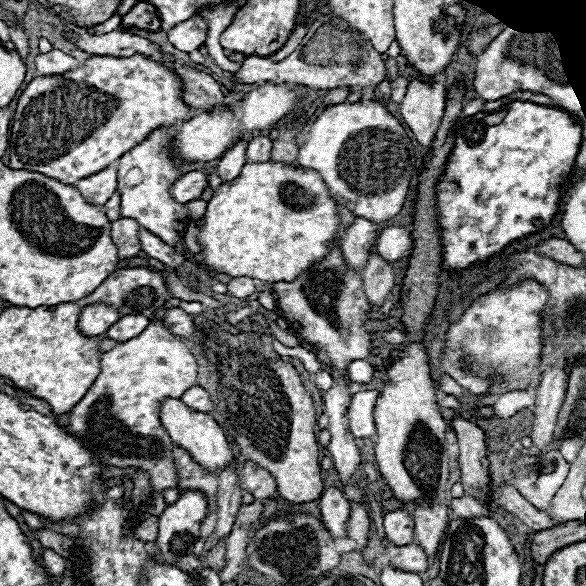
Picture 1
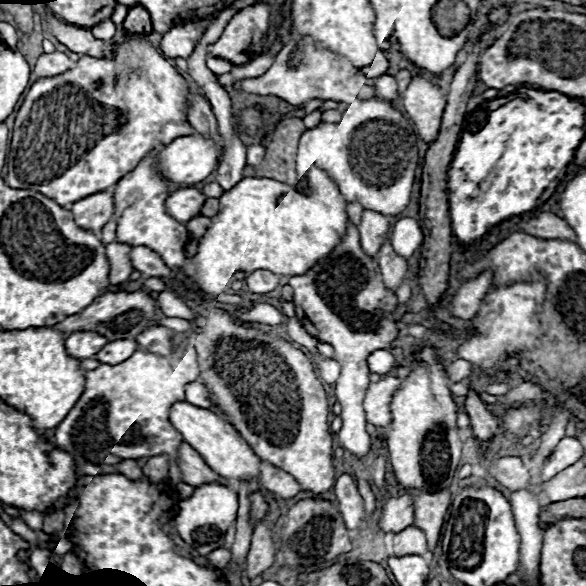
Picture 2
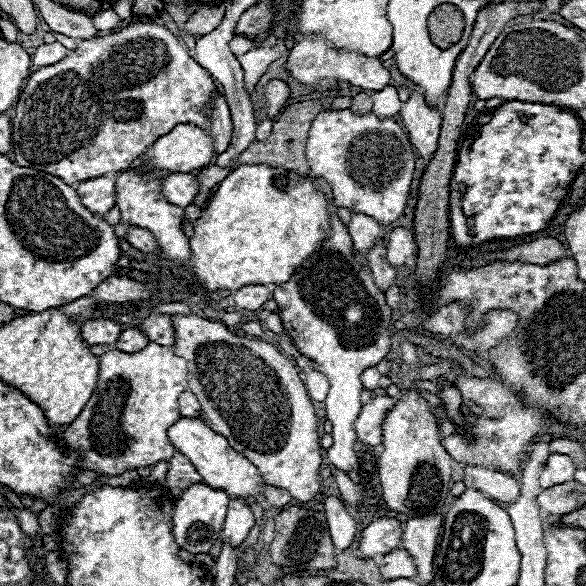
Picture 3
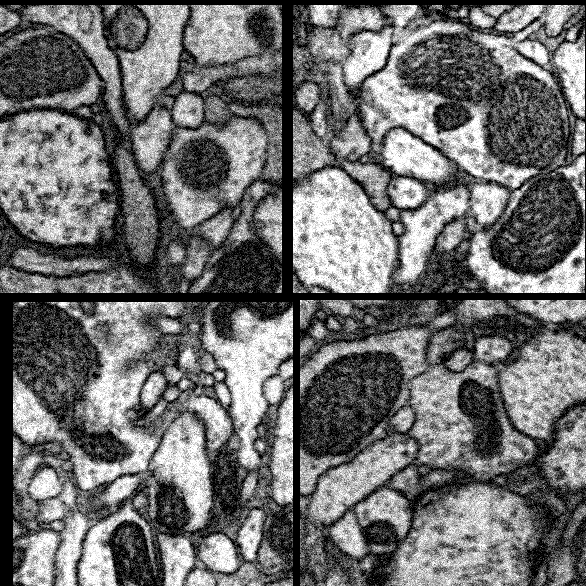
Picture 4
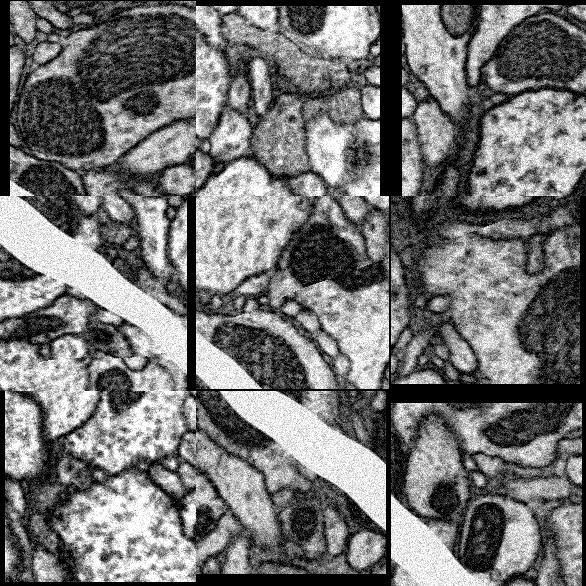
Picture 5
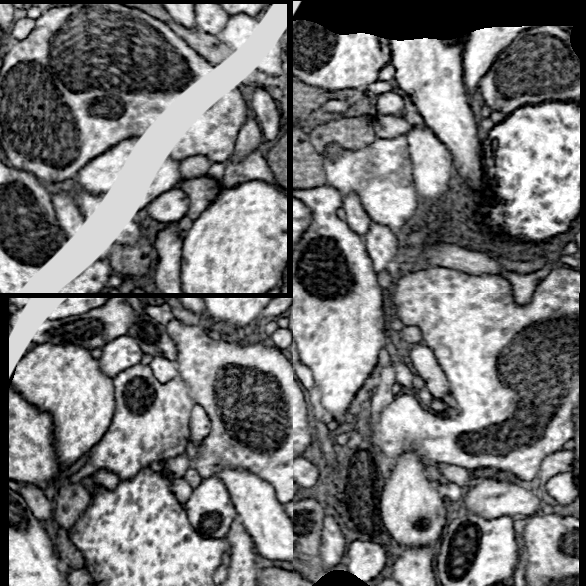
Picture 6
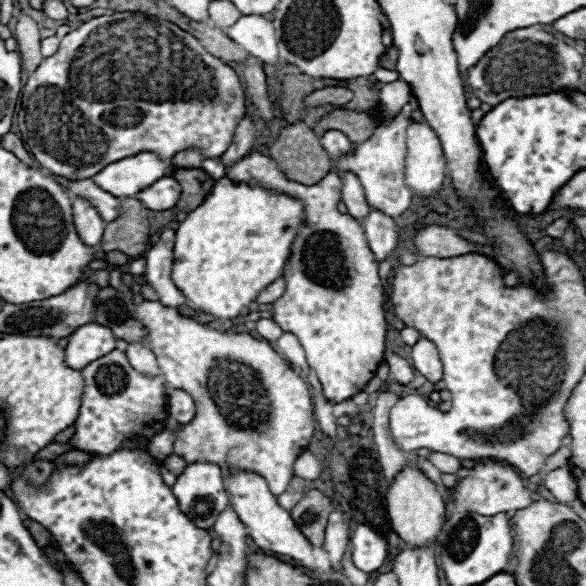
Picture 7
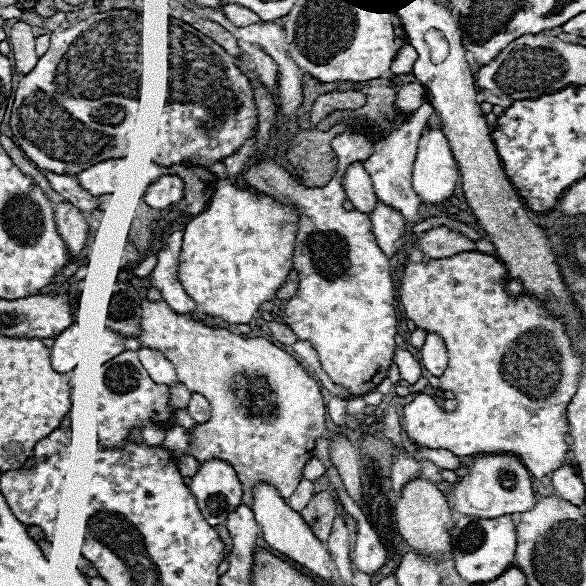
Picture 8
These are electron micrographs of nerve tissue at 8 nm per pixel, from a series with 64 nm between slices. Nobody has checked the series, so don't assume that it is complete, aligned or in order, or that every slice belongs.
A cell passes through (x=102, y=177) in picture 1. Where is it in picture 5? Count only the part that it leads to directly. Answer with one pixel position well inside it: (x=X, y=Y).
(x=102, y=185)

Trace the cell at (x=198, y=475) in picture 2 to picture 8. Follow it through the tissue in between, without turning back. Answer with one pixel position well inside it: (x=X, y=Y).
(x=188, y=466)

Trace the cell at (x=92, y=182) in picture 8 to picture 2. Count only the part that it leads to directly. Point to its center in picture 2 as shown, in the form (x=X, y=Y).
(x=190, y=159)

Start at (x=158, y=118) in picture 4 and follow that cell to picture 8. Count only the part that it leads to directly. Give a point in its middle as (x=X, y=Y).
(x=436, y=174)

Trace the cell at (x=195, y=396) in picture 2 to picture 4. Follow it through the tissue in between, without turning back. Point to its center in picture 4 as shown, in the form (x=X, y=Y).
(x=401, y=421)

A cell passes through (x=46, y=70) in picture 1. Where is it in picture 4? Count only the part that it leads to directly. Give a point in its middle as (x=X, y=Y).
(x=534, y=51)

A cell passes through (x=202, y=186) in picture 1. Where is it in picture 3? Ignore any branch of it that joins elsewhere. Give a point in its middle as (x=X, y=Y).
(x=180, y=189)

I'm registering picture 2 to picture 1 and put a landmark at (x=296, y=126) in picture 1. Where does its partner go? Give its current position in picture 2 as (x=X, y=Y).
(x=287, y=141)

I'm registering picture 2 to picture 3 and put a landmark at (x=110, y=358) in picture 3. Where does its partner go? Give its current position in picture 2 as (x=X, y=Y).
(x=93, y=372)

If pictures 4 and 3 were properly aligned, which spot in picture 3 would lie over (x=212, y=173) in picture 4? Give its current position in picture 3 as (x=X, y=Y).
(x=366, y=169)

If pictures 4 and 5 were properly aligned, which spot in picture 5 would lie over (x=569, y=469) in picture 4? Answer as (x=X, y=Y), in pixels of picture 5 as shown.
(x=37, y=465)

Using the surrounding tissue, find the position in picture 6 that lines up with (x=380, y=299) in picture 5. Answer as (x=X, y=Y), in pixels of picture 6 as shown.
(x=354, y=319)

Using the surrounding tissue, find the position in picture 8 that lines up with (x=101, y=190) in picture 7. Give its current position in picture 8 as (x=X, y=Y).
(x=88, y=188)

